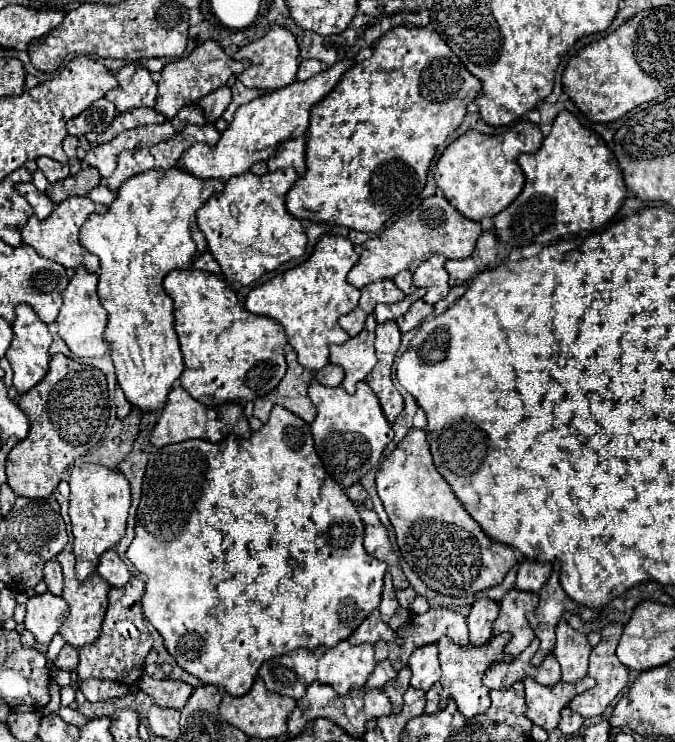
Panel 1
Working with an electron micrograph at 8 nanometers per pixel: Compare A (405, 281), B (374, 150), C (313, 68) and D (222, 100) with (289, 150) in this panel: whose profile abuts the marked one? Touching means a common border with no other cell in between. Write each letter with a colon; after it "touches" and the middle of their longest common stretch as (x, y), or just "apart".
A: apart
B: touches (305, 156)
C: apart
D: apart

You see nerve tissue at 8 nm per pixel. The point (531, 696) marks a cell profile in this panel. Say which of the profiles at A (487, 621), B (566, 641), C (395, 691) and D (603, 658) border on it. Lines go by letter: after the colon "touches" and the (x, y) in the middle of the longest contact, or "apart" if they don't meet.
A: apart
B: touches (574, 681)
C: apart
D: touches (586, 690)

